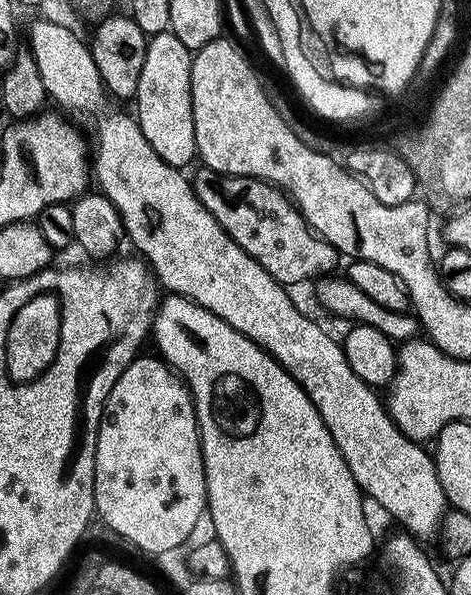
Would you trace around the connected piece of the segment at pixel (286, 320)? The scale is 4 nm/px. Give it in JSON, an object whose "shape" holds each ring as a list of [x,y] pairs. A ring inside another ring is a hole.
{"shape":[[[35,21],[31,25],[31,45],[29,45],[29,52],[33,55],[33,59],[37,63],[37,71],[41,71],[41,83],[45,83],[45,91],[48,98],[52,102],[56,101],[58,108],[72,122],[78,123],[80,126],[92,125],[95,128],[95,145],[93,141],[93,181],[98,192],[102,193],[104,197],[110,199],[113,207],[117,207],[117,211],[123,220],[124,234],[132,241],[133,244],[139,248],[138,256],[146,261],[151,272],[155,274],[160,286],[164,290],[170,291],[172,294],[188,297],[193,303],[197,303],[201,307],[205,307],[213,315],[217,315],[225,323],[229,323],[229,327],[233,327],[241,335],[245,335],[250,341],[256,341],[258,345],[262,345],[284,369],[290,373],[291,378],[298,383],[305,391],[305,395],[309,395],[309,399],[313,403],[313,407],[317,407],[317,411],[321,415],[321,419],[325,423],[325,427],[329,431],[329,435],[333,435],[333,443],[337,443],[337,447],[341,451],[341,455],[345,459],[345,463],[349,467],[349,471],[353,475],[353,479],[359,484],[360,490],[368,498],[372,497],[385,512],[391,517],[396,517],[400,521],[402,528],[406,530],[410,536],[416,539],[424,539],[423,537],[431,537],[440,532],[441,522],[445,510],[448,508],[449,502],[443,493],[443,488],[439,482],[439,473],[435,469],[435,463],[430,452],[427,453],[422,444],[418,441],[410,441],[403,432],[395,426],[395,420],[391,418],[387,411],[387,406],[381,400],[372,386],[365,384],[361,379],[357,379],[357,375],[353,375],[353,367],[349,367],[349,363],[343,354],[342,344],[338,340],[334,341],[317,322],[311,317],[306,317],[297,306],[291,302],[291,297],[286,288],[280,285],[269,275],[269,271],[265,271],[265,267],[261,267],[261,263],[257,263],[246,253],[239,244],[237,244],[232,237],[217,223],[217,219],[213,219],[213,215],[209,215],[209,211],[205,211],[205,207],[201,203],[201,199],[197,199],[195,194],[194,184],[186,177],[188,174],[182,169],[175,169],[169,163],[165,163],[165,159],[161,159],[161,155],[157,155],[157,151],[153,151],[153,147],[149,147],[149,139],[145,139],[145,135],[141,135],[141,127],[138,120],[130,112],[122,113],[119,109],[111,109],[112,102],[109,100],[108,94],[103,87],[103,80],[97,71],[97,63],[93,63],[93,55],[89,48],[88,42],[83,41],[71,29],[66,29],[63,25],[58,25],[55,21]]]}

